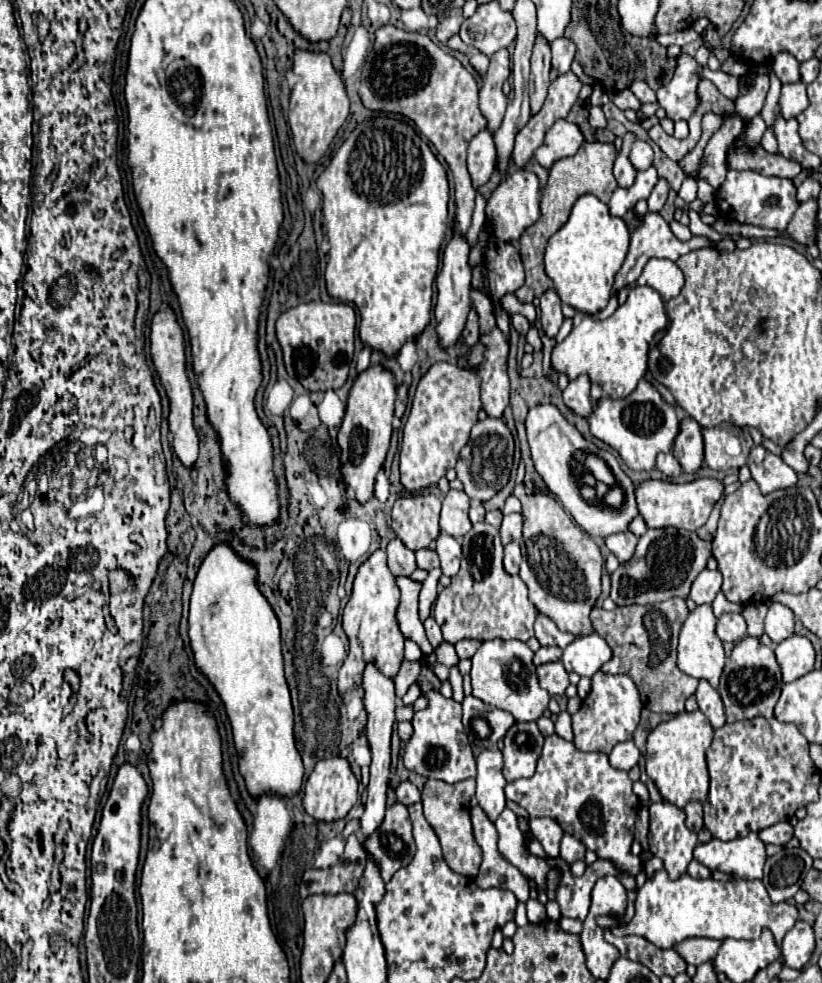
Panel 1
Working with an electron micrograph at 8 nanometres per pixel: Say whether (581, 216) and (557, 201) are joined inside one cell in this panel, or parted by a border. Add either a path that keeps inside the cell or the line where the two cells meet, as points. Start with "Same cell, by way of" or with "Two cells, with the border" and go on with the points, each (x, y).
Two cells, with the border (554, 289), (553, 280), (547, 276), (544, 265), (544, 255), (549, 238), (567, 223), (575, 202), (581, 196), (593, 194), (601, 202), (607, 203)

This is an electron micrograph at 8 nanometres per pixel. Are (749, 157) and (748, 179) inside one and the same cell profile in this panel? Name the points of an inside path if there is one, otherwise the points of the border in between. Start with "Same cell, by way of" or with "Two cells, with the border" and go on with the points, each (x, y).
Two cells, with the border (730, 169), (753, 169), (757, 172), (760, 172), (761, 174), (764, 174), (765, 176), (776, 176), (779, 178), (793, 179)

